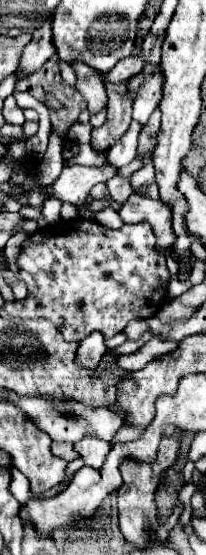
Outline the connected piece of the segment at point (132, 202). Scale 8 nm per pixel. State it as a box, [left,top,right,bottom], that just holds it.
[118,193,174,255]

